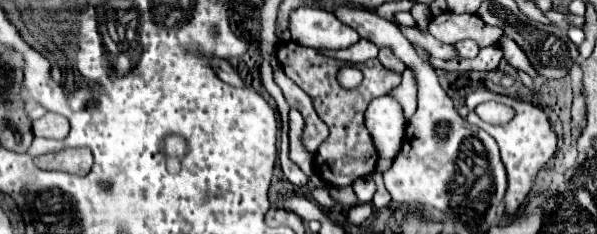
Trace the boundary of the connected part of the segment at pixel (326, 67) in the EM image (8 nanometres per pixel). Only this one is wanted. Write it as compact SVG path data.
M293 40L281 42L277 46L277 60L281 62L285 74L311 96L315 112L329 126L329 136L317 148L317 154L315 154L315 170L317 170L319 178L327 186L349 186L357 178L371 176L375 172L377 150L373 146L369 130L365 128L363 112L373 98L379 98L379 96L387 94L389 90L393 90L399 84L399 76L395 72L387 70L377 58L361 62L361 64L351 64L355 68L361 68L365 78L359 88L349 92L349 90L343 90L337 82L337 70L341 66L349 66L347 62L341 62L337 58L327 58L319 50L299 46Z

